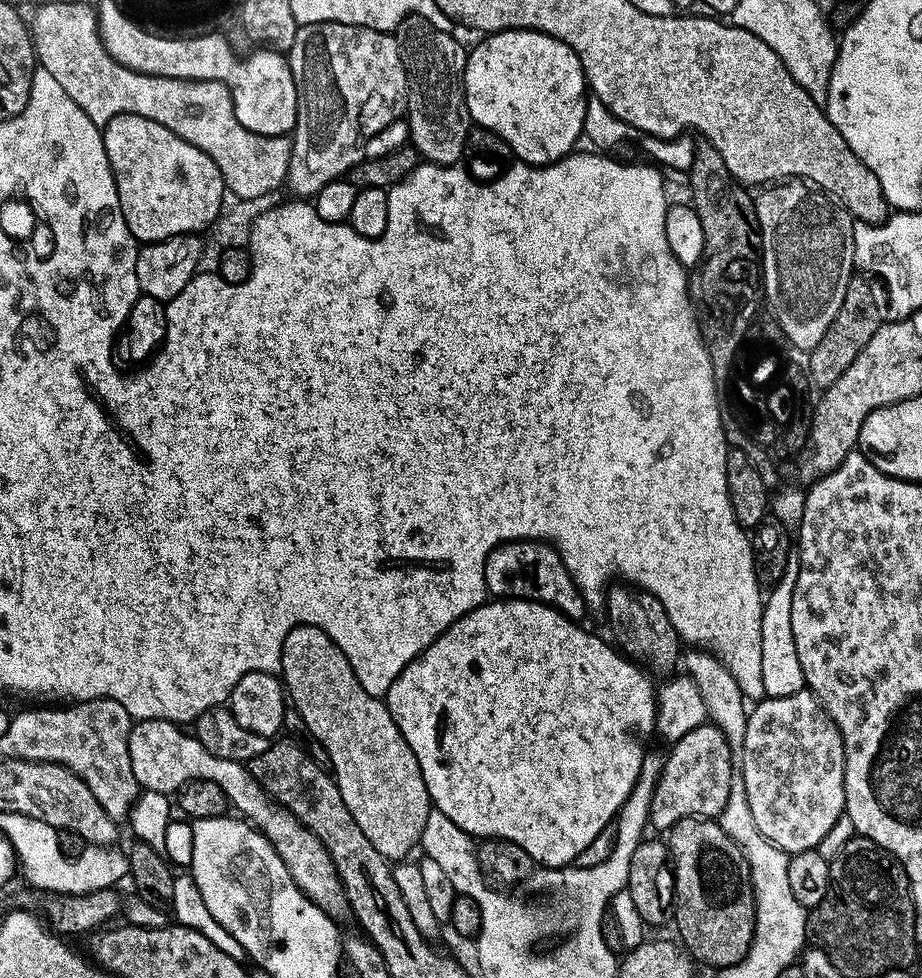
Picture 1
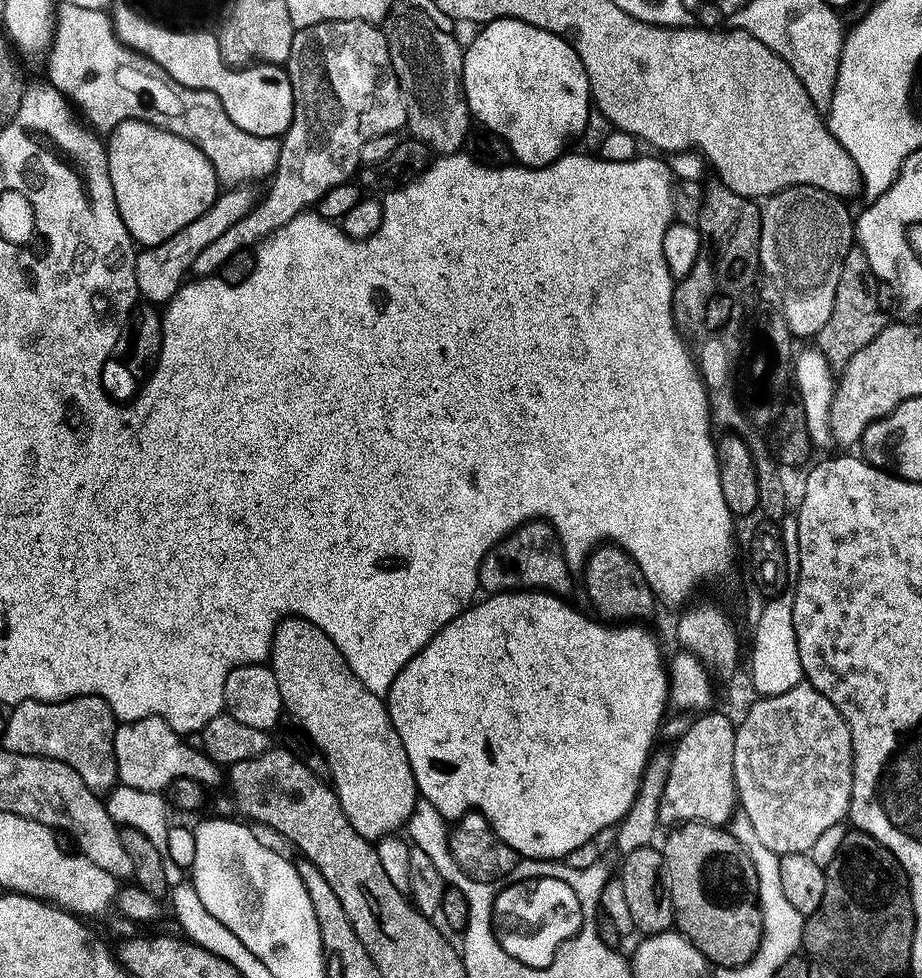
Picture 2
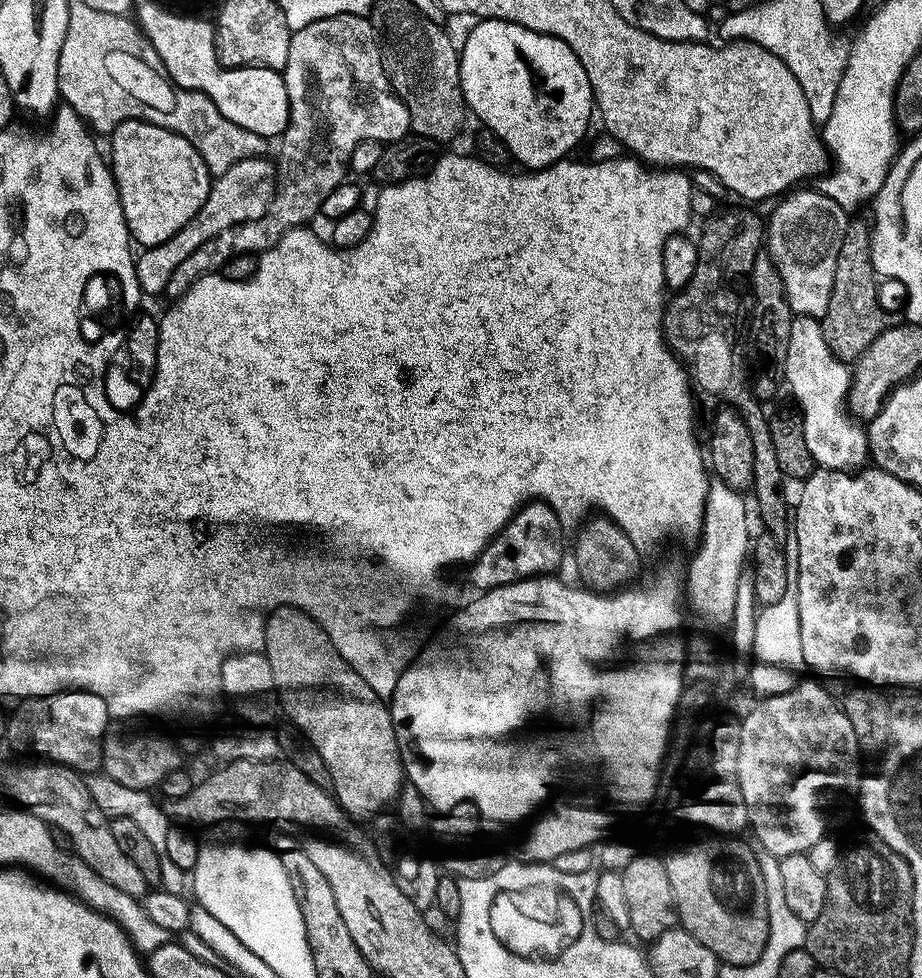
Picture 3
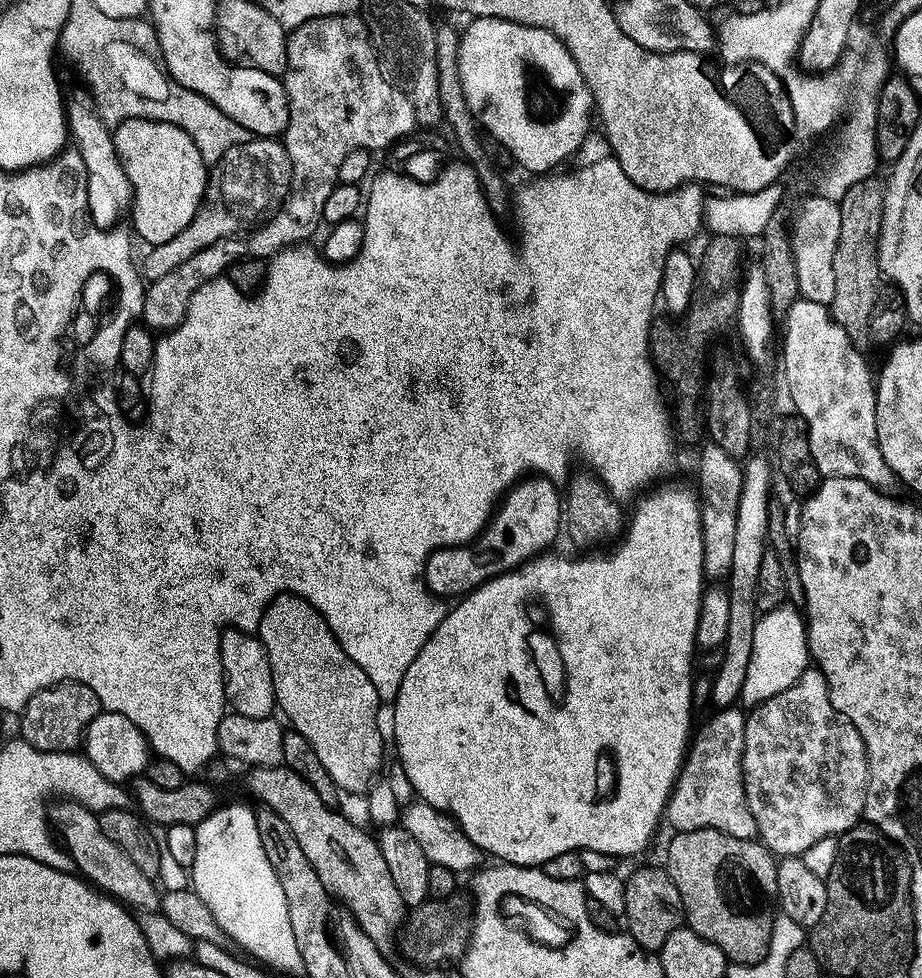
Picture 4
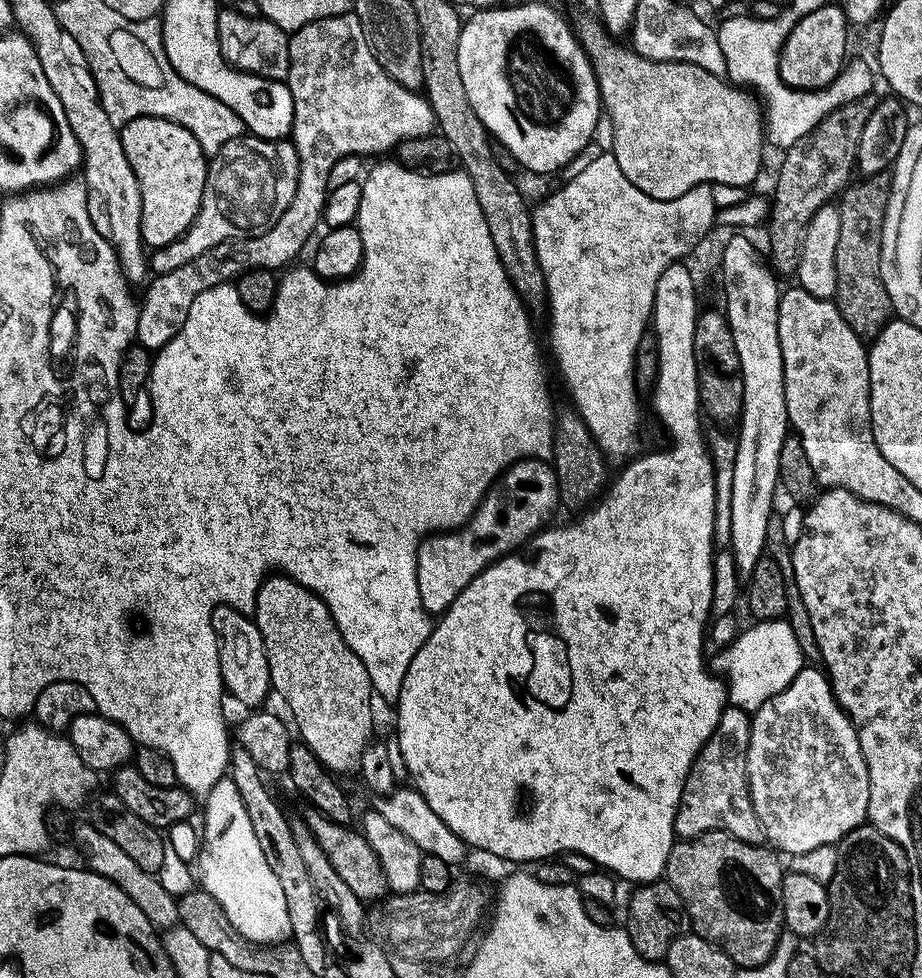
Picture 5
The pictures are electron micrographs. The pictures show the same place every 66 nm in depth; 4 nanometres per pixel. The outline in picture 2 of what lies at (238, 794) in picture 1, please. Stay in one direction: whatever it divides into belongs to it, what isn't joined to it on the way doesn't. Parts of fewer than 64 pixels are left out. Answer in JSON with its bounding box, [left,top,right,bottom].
[114,716,218,794]

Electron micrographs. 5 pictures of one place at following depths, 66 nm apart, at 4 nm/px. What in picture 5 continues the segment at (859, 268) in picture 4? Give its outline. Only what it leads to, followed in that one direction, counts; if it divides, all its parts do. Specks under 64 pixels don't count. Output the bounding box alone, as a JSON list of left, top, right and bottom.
[834,172,892,342]

